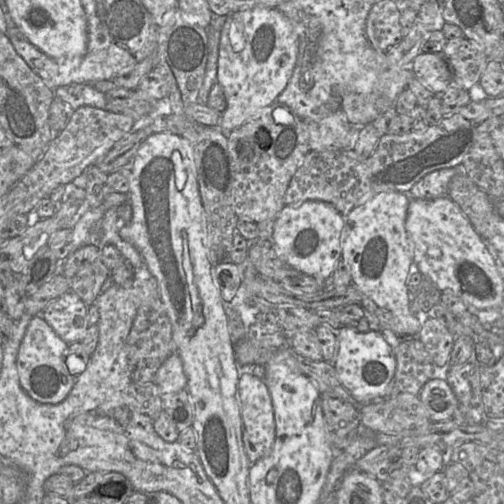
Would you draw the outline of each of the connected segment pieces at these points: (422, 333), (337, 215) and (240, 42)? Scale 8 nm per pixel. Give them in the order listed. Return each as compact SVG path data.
M429 316L420 326L417 338L436 366L442 367L448 362L455 337L440 319Z
M320 200L284 206L273 220L271 241L285 265L328 281L339 259L343 240L344 216L331 204Z
M250 8L227 16L221 31L217 82L221 85L227 107L221 114L218 128L230 133L241 126L260 110L277 102L280 93L286 88L298 58L298 36L292 22L277 8Z

